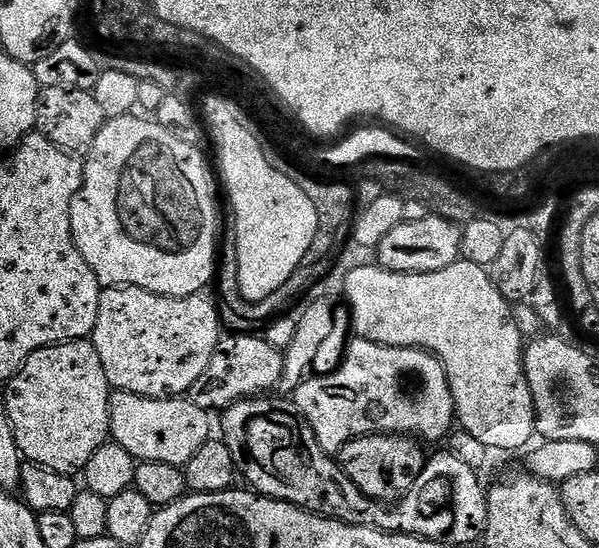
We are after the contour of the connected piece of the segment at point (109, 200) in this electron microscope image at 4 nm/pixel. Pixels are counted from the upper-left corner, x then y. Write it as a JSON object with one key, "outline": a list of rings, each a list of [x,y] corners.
{"outline":[[[130,114],[130,115],[127,115],[127,116],[114,116],[114,117],[112,117],[112,118],[109,118],[109,119],[106,119],[106,121],[105,121],[105,125],[104,125],[104,126],[103,126],[103,127],[102,127],[102,128],[101,128],[101,129],[100,129],[100,130],[99,130],[99,134],[98,134],[98,135],[97,135],[97,137],[96,137],[96,138],[95,138],[95,142],[94,142],[94,143],[93,143],[93,144],[92,144],[92,145],[91,145],[91,147],[90,147],[90,148],[89,148],[89,150],[88,150],[88,153],[87,153],[87,155],[86,155],[86,156],[85,156],[85,157],[84,157],[84,160],[83,160],[83,167],[84,167],[84,170],[85,170],[85,181],[83,181],[83,182],[82,182],[82,184],[81,184],[81,189],[79,189],[79,190],[78,190],[78,192],[77,192],[77,193],[76,193],[76,194],[75,194],[75,198],[74,198],[74,199],[73,199],[73,201],[72,201],[72,202],[71,202],[71,234],[72,234],[72,235],[73,235],[73,241],[74,241],[74,242],[75,242],[75,246],[76,246],[76,247],[77,247],[77,249],[78,249],[78,250],[79,250],[79,254],[83,254],[83,262],[87,262],[87,266],[91,266],[91,270],[92,270],[92,271],[93,271],[93,273],[94,273],[94,274],[95,274],[95,278],[96,278],[96,279],[97,279],[97,281],[99,281],[99,283],[100,283],[100,284],[102,284],[102,286],[104,286],[104,287],[105,287],[105,288],[124,288],[124,287],[126,287],[126,288],[142,288],[142,289],[143,289],[143,290],[147,290],[147,291],[148,291],[148,292],[154,292],[154,293],[155,293],[155,294],[159,294],[159,295],[160,295],[160,296],[196,296],[196,295],[198,295],[198,294],[201,294],[201,293],[204,293],[204,292],[205,292],[205,291],[206,291],[206,289],[205,289],[205,287],[207,287],[207,286],[208,286],[208,284],[209,284],[209,287],[210,287],[210,285],[212,285],[212,284],[213,284],[213,283],[214,283],[214,280],[215,280],[215,269],[216,269],[216,268],[217,268],[217,267],[218,267],[218,264],[219,264],[219,235],[218,235],[218,236],[217,236],[217,188],[218,188],[218,192],[219,192],[219,184],[218,184],[218,181],[217,181],[217,180],[216,180],[216,179],[215,179],[215,172],[214,172],[214,169],[213,169],[213,168],[212,168],[212,167],[211,167],[211,164],[210,164],[210,168],[211,168],[211,169],[209,169],[209,164],[208,164],[208,162],[207,162],[207,161],[205,161],[205,156],[204,156],[204,154],[203,154],[203,153],[204,153],[204,151],[202,151],[202,149],[201,149],[201,148],[196,148],[196,147],[195,147],[195,146],[191,146],[191,145],[190,145],[190,144],[188,144],[188,143],[187,143],[187,142],[183,142],[183,141],[181,141],[181,139],[180,139],[180,138],[175,138],[175,134],[171,134],[171,130],[167,130],[167,129],[166,129],[166,128],[164,128],[164,126],[162,126],[162,125],[161,125],[161,124],[158,124],[158,123],[157,123],[157,121],[156,121],[156,119],[153,119],[153,118],[146,118],[146,117],[145,117],[145,116],[144,116],[144,115],[141,115],[141,114]]]}

